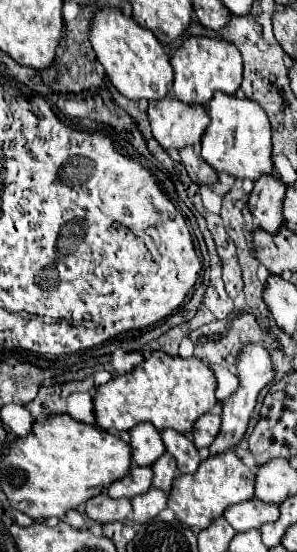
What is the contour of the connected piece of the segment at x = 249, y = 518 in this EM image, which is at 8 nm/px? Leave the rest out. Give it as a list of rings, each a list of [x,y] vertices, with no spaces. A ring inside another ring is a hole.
[[[250,499],[246,503],[230,507],[224,517],[236,529],[236,533],[246,533],[250,529],[260,529],[264,523],[274,523],[278,515],[278,505],[262,503],[260,499]]]

